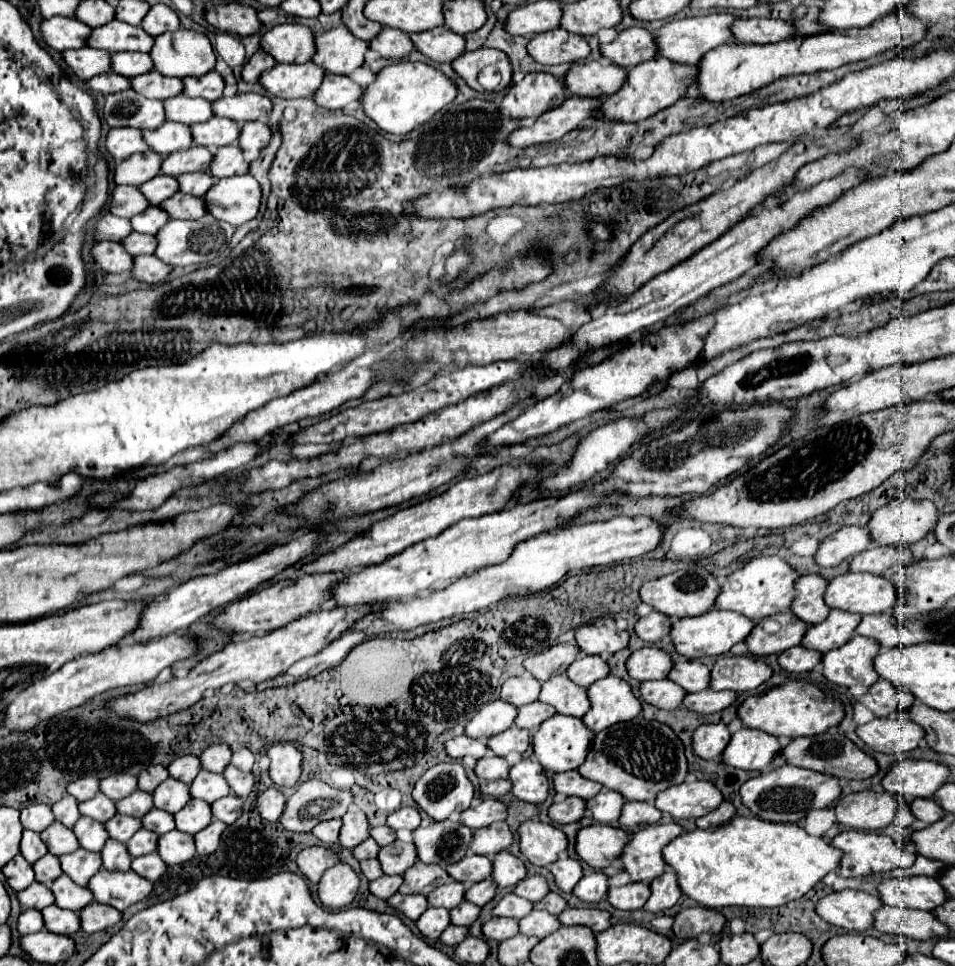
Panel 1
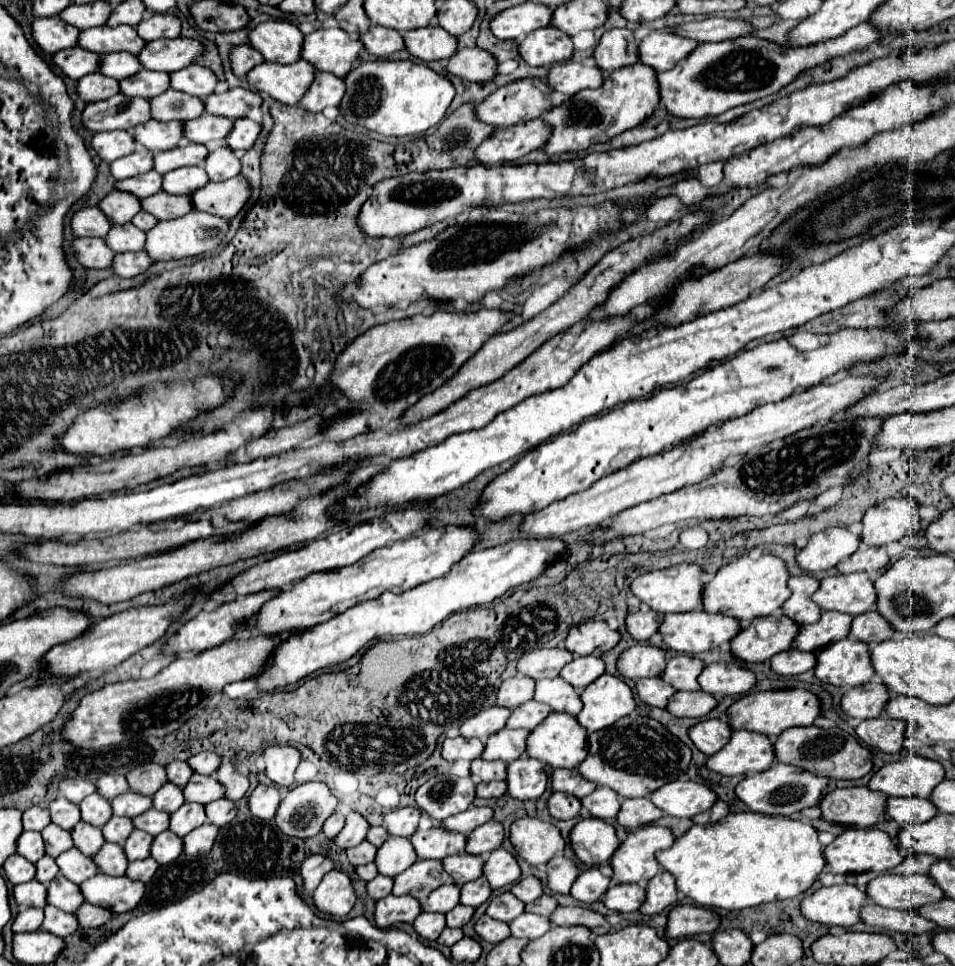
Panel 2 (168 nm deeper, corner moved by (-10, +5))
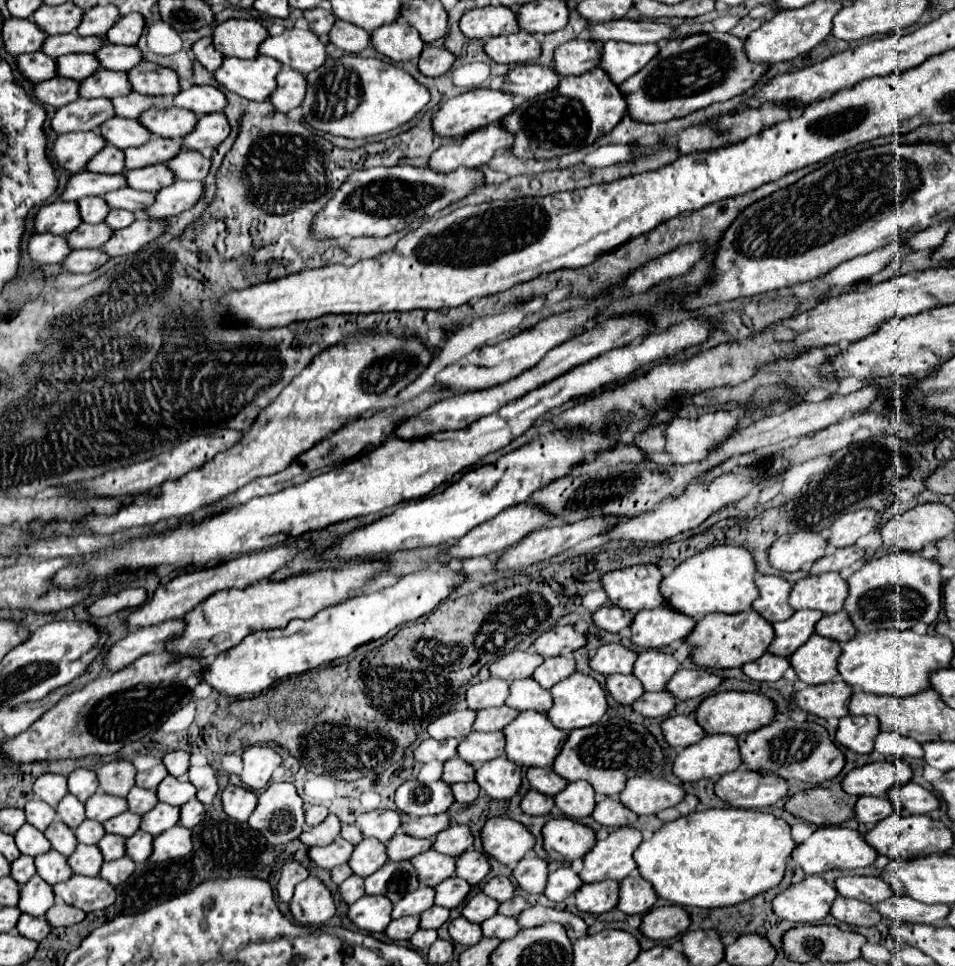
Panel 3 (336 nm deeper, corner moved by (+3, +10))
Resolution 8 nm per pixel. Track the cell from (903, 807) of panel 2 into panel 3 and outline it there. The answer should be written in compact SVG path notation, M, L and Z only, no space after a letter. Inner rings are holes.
M882 795L882 797L858 797L854 809L856 809L856 819L870 825L870 827L896 811L892 801L888 799L888 795Z

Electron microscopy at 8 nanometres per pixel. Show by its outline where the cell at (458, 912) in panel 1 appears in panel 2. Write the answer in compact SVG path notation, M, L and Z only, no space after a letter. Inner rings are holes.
M461 904L455 906L451 912L445 914L447 928L461 928L461 926L465 926L471 920L473 912L475 912L475 908L471 908L471 906L461 906Z

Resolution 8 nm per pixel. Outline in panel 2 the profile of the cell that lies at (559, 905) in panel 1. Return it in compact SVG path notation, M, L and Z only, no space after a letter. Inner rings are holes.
M541 896L537 898L537 902L531 902L531 904L525 904L525 912L531 912L531 914L539 914L539 916L549 916L553 910L555 910L557 902L553 896Z

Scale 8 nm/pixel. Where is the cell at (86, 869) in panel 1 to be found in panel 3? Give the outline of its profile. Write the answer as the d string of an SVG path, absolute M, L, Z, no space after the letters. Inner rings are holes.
M54 849L48 851L48 853L44 853L44 855L38 855L34 861L36 861L38 875L46 883L50 883L50 885L66 881L66 879L70 879L74 875L72 867L68 865L68 857L62 855L62 853L58 853L58 851L54 851Z

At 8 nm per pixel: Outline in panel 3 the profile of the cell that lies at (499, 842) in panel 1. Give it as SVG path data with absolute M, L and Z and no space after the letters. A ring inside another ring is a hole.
M450 825L448 829L444 829L442 833L436 835L432 849L444 853L444 855L452 855L452 857L460 857L468 847L472 847L474 843L474 833L468 825Z

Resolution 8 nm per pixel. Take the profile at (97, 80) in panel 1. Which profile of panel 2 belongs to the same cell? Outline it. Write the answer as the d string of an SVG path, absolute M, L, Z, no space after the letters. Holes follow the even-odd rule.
M99 72L87 74L77 80L77 94L85 102L99 102L105 98L111 98L117 92L119 92L119 82Z

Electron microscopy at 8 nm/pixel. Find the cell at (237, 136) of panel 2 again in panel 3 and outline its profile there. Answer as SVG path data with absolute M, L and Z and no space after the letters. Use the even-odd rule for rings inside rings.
M210 113L208 117L200 117L196 129L184 137L184 143L202 153L213 151L230 135L230 123L224 113Z

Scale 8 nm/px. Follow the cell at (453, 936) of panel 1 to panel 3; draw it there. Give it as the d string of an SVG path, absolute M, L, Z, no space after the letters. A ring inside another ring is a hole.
M420 929L420 931L414 933L414 937L410 941L418 949L428 949L436 939L438 939L438 931L434 931L434 929Z

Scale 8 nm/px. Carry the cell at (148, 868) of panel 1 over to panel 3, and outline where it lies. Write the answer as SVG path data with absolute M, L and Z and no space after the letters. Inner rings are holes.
M126 855L126 857L120 857L120 859L116 859L116 861L104 863L100 875L104 875L104 877L116 887L116 885L124 883L124 881L134 873L134 869L136 869L136 863Z

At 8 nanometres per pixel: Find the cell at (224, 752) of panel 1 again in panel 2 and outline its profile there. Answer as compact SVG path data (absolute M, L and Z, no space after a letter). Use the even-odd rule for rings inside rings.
M201 752L201 754L195 754L189 758L189 766L197 774L213 776L217 772L219 764L221 764L221 756L217 756L215 752Z

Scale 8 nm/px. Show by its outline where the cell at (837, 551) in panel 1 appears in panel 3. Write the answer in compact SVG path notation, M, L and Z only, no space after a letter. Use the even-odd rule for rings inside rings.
M798 531L782 535L770 547L770 565L784 573L800 571L802 567L826 555L828 541L814 531Z

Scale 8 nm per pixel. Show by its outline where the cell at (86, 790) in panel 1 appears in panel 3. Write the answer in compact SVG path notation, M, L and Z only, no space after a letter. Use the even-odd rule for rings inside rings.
M46 773L38 777L34 783L34 795L52 807L56 807L66 793L68 793L68 779L64 775Z

